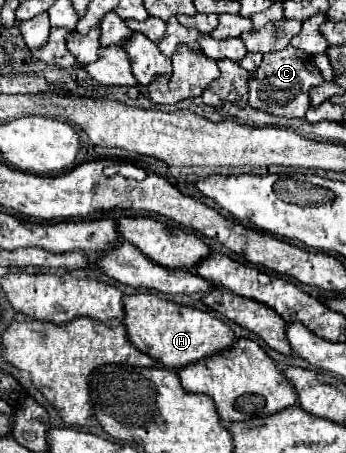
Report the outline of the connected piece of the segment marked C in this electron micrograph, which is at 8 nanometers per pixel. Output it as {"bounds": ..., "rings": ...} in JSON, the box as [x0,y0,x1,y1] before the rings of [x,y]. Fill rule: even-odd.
{"bounds":[247,45,325,117],"rings":[[[289,45],[283,51],[265,53],[259,69],[249,75],[249,81],[247,81],[249,105],[259,111],[267,111],[267,113],[279,115],[279,117],[305,117],[307,109],[311,107],[309,89],[323,81],[325,79],[323,79],[321,71],[317,69],[313,57],[307,55],[305,51],[299,51]]]}

